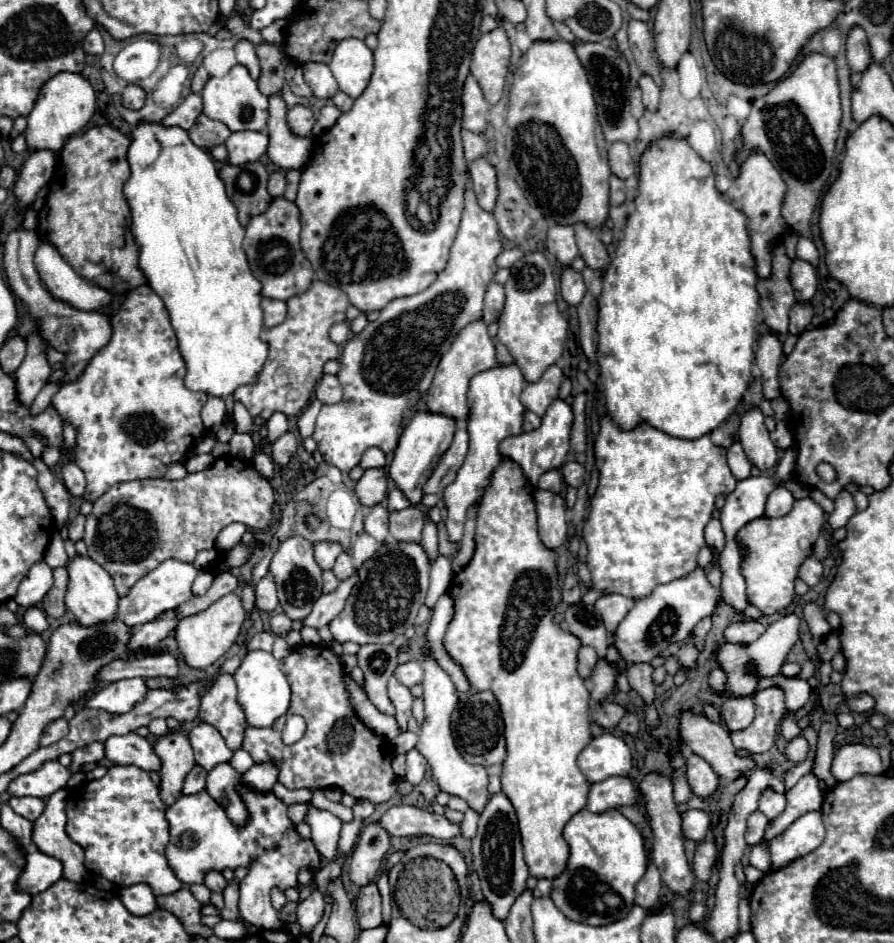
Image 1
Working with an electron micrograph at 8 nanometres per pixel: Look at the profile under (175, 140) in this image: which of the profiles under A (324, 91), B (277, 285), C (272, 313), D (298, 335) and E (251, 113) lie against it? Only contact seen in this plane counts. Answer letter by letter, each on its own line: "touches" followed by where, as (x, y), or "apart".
A: apart
B: touches (249, 265)
C: touches (262, 312)
D: touches (262, 366)
E: apart

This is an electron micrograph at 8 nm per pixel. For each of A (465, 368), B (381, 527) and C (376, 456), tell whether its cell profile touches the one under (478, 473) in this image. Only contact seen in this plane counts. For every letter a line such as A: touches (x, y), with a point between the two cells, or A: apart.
A: touches (468, 388)
B: apart
C: apart

